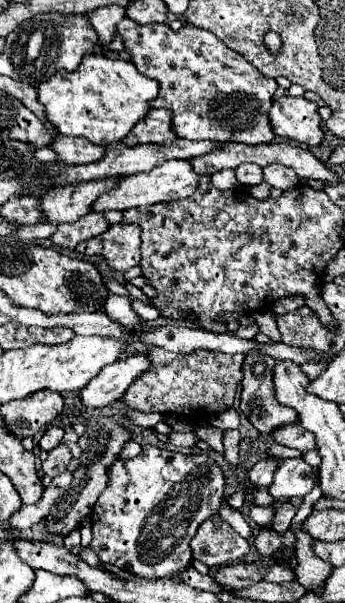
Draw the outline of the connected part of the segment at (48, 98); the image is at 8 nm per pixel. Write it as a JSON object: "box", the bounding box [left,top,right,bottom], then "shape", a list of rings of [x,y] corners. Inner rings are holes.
{"box":[38,55,160,145],"shape":[[[86,55],[76,71],[60,71],[46,83],[40,83],[38,101],[44,105],[46,119],[52,121],[60,135],[84,137],[94,145],[108,145],[122,141],[130,129],[146,117],[158,89],[160,85],[144,77],[132,61]]]}

